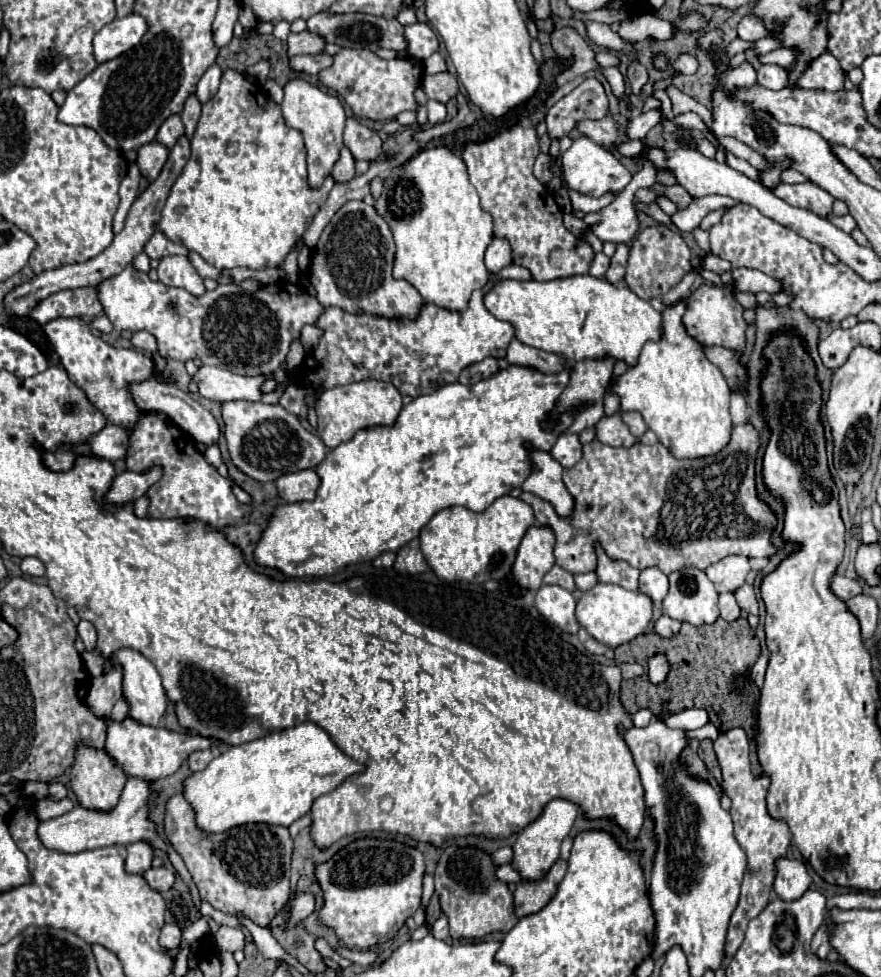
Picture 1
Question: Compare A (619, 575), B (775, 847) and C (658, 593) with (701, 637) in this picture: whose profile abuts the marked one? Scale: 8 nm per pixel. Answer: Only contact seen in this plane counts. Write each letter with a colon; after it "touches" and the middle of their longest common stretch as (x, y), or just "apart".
A: apart
B: touches (743, 729)
C: apart

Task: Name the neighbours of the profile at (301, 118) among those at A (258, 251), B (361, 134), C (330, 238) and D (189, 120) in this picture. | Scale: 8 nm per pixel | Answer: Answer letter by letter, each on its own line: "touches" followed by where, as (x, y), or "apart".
A: touches (304, 146)
B: touches (343, 131)
C: apart
D: apart

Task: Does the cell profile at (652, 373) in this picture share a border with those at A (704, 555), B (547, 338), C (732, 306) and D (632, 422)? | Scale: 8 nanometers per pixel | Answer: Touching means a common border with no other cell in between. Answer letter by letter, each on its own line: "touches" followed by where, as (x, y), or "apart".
A: touches (696, 457)
B: touches (650, 340)
C: touches (687, 329)
D: touches (640, 414)

